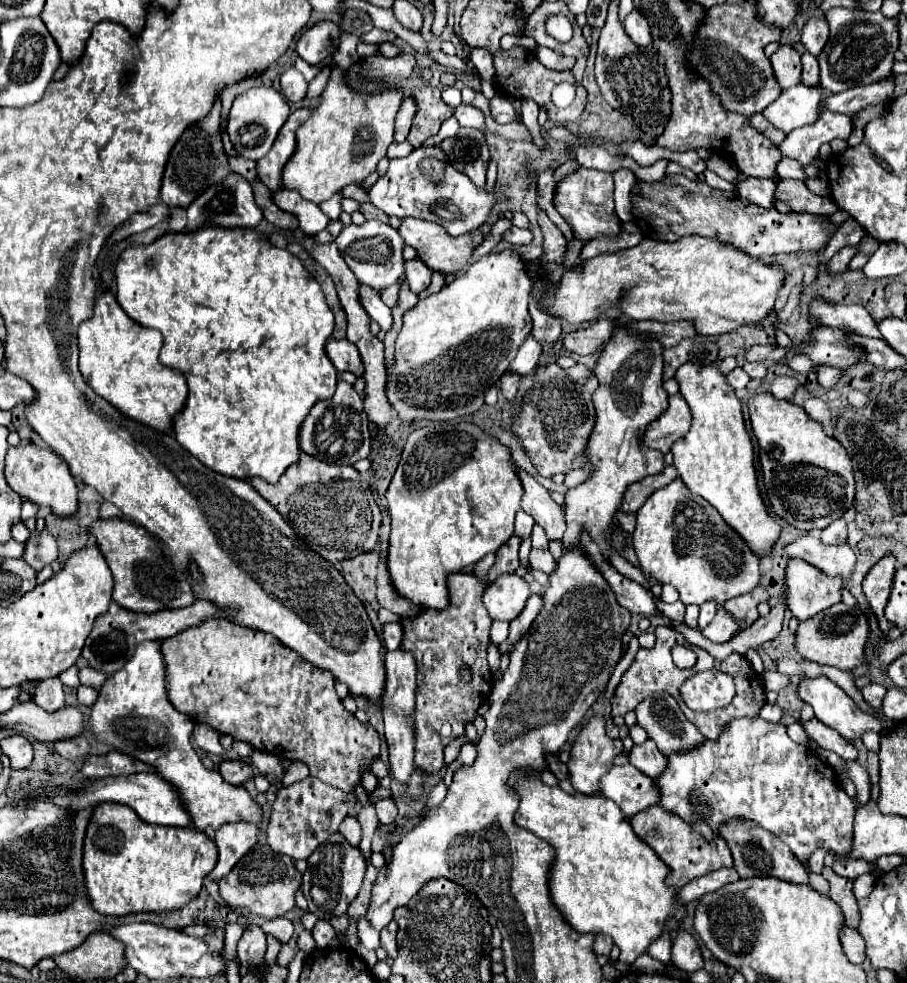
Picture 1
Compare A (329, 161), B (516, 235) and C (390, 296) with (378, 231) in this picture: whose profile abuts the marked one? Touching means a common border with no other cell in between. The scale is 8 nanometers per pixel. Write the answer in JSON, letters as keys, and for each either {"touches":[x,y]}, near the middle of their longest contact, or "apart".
{"A":"apart","B":"apart","C":{"touches":[388,286]}}

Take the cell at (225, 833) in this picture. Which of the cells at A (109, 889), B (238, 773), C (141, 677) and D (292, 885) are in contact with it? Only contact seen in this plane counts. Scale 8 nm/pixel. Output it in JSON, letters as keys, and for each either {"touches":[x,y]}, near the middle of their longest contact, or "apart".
{"A":{"touches":[216,860]},"B":"apart","C":{"touches":[238,821]},"D":{"touches":[238,860]}}

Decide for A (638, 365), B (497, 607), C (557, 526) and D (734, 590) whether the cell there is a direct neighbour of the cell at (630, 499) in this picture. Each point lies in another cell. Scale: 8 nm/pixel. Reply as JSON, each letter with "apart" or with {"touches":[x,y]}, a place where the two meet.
{"A":{"touches":[637,481]},"B":"apart","C":"apart","D":{"touches":[654,491]}}

